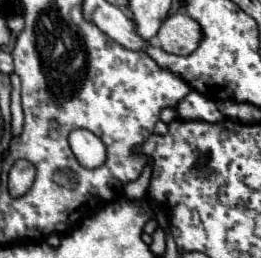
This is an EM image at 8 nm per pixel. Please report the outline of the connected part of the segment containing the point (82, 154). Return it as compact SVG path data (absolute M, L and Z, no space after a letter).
M74 129L70 133L70 147L82 167L94 169L94 167L100 167L106 159L104 143L88 129Z

